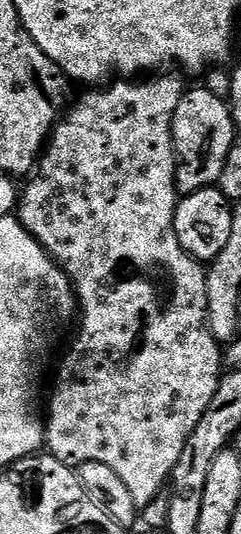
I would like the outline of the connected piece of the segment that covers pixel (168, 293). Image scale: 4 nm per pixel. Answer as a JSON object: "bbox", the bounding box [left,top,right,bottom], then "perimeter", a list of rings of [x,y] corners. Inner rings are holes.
{"bbox":[17,73,225,509],"perimeter":[[[171,73],[147,77],[142,81],[115,81],[119,83],[112,82],[107,85],[112,87],[88,90],[91,91],[88,95],[81,96],[76,103],[74,100],[66,114],[55,124],[51,138],[47,140],[45,150],[35,164],[33,174],[26,180],[27,188],[22,188],[17,208],[17,218],[24,229],[35,236],[35,240],[46,249],[57,266],[71,278],[71,286],[75,288],[81,304],[79,332],[59,367],[59,380],[56,381],[55,392],[51,395],[51,412],[48,410],[45,415],[46,450],[57,461],[72,469],[78,468],[85,461],[101,461],[101,465],[109,465],[109,469],[115,470],[117,477],[121,477],[140,509],[149,505],[153,497],[164,494],[173,469],[181,457],[181,449],[185,449],[193,429],[197,429],[197,421],[201,421],[205,409],[209,409],[209,401],[213,401],[217,393],[221,378],[219,366],[222,368],[225,363],[221,345],[211,336],[211,330],[207,327],[207,272],[204,264],[185,253],[185,249],[181,249],[181,241],[177,241],[175,232],[175,205],[181,196],[175,186],[173,113],[177,113],[177,105],[183,99],[185,84],[177,76],[167,74]]]}

